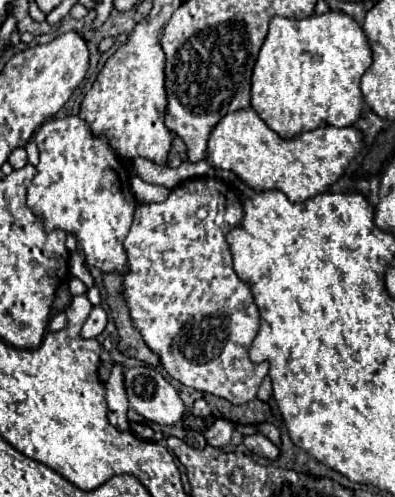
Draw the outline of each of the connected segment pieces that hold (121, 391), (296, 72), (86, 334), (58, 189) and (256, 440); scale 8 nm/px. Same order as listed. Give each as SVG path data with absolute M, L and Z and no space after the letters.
M113 364L111 376L109 376L105 388L107 388L109 422L119 430L129 430L129 422L127 422L129 400L127 400L125 386L123 386L123 372L125 372L123 364Z
M331 10L305 20L275 16L253 68L251 108L281 138L321 126L353 126L363 108L359 80L369 66L369 42L351 16Z
M101 304L99 306L93 306L89 318L83 324L81 336L83 338L97 338L105 330L105 324L107 324L107 314L105 314L103 306Z
M65 116L47 120L35 134L39 148L37 176L27 190L27 206L45 220L47 230L65 230L77 236L79 248L85 252L87 266L95 266L103 272L127 274L127 254L123 240L131 228L137 200L129 188L129 170L119 162L117 154L109 148L103 138L95 138L89 126L79 116Z
M263 434L247 436L247 438L245 438L245 446L247 446L251 452L255 452L255 454L259 454L259 456L265 456L265 458L269 458L269 460L275 460L275 458L279 456L279 448L277 448L267 436L263 436Z

